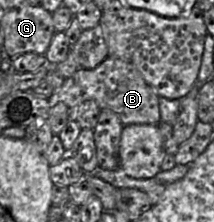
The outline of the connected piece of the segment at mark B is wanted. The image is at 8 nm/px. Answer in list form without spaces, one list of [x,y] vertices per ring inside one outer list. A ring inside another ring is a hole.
[[[108,56],[94,69],[80,68],[71,77],[66,78],[59,89],[54,90],[53,101],[63,102],[71,111],[86,100],[93,100],[99,108],[110,109],[117,114],[123,125],[157,125],[160,119],[159,96],[144,80],[138,69],[117,57]]]

